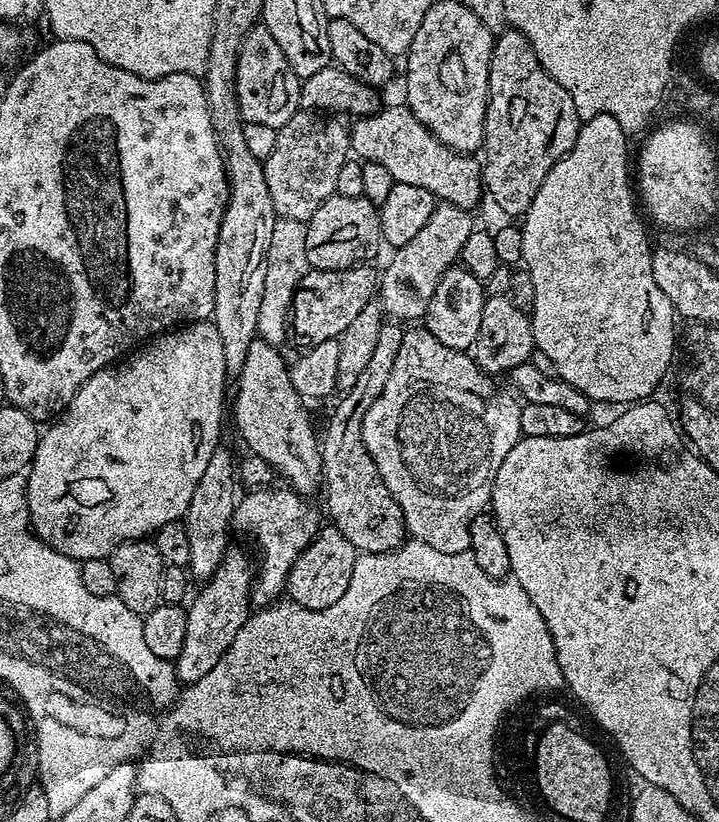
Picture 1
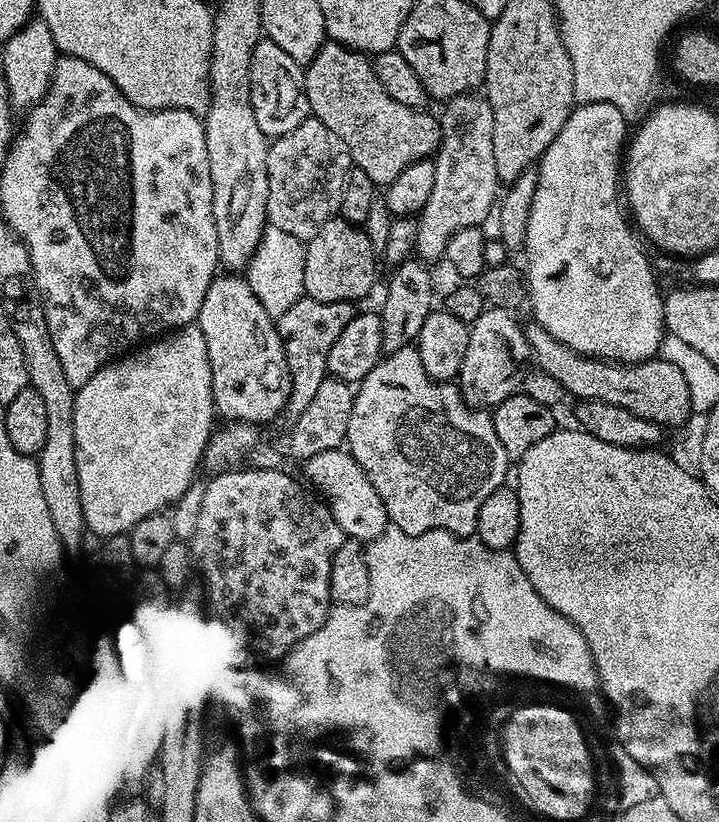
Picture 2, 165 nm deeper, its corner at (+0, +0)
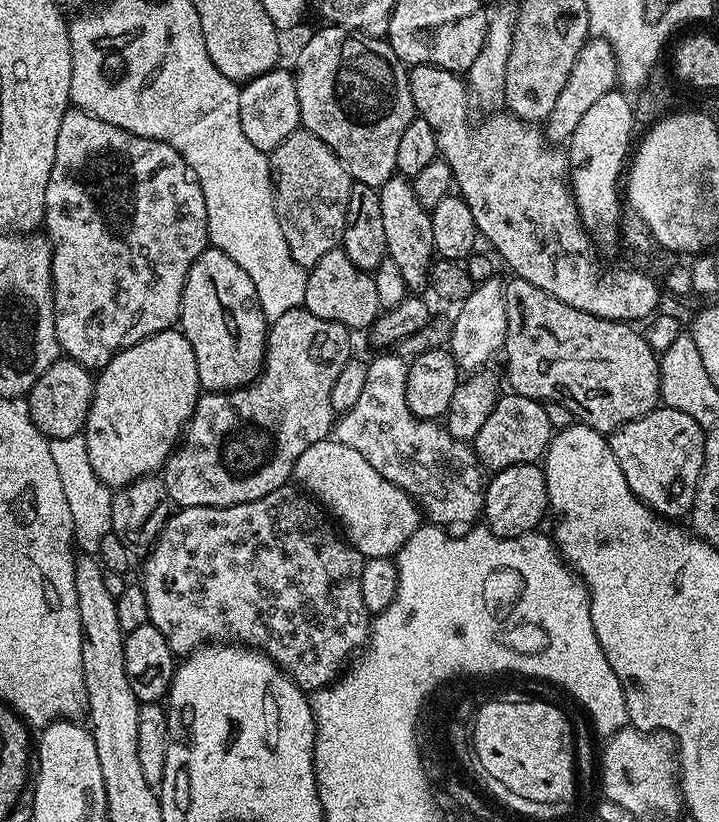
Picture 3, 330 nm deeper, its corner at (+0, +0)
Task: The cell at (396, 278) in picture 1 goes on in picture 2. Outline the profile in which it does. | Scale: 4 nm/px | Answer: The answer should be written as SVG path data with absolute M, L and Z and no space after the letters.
M480 94L454 96L443 105L444 113L439 113L440 146L434 153L434 191L430 202L421 210L418 217L418 242L415 255L425 262L440 260L446 246L454 234L463 228L478 228L488 215L493 215L498 204L498 189L502 182L498 178L498 166L494 166L494 110L490 102Z

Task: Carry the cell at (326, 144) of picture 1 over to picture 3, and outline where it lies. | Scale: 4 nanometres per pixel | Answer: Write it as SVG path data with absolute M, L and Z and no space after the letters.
M302 126L270 153L270 163L272 193L276 195L282 238L286 238L286 246L290 246L294 262L310 269L318 258L341 247L346 230L346 206L350 206L350 190L354 183L352 175L322 138L310 134Z

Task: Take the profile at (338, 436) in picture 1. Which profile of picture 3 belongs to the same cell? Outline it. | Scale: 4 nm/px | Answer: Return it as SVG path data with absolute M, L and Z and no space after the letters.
M399 174L391 176L378 191L382 202L382 226L386 230L387 259L397 264L410 290L420 290L416 288L424 288L429 283L429 268L436 256L434 230L430 226L431 211L418 202L411 179Z

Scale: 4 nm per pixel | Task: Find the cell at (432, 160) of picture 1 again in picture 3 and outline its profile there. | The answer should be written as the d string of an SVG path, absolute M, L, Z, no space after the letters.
M339 26L320 27L324 28L318 29L296 56L294 75L300 123L307 132L322 138L322 142L334 150L355 183L378 190L391 176L397 175L398 142L402 138L402 130L406 130L416 116L414 98L410 98L408 68L398 54L394 54L387 39Z

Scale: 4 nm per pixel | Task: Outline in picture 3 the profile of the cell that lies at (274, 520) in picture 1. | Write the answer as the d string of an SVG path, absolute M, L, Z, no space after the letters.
M285 486L266 494L262 498L254 498L254 502L242 502L238 506L230 506L229 508L190 506L173 511L169 515L168 521L164 523L164 529L156 537L156 543L152 545L148 555L143 557L141 564L144 565L140 568L138 583L141 590L146 594L148 623L162 633L162 638L166 638L166 646L170 646L170 650L177 657L183 658L195 652L196 649L203 648L213 642L254 648L257 652L265 652L302 691L311 694L320 688L329 687L337 679L341 669L349 663L348 655L352 651L355 653L367 645L370 631L370 613L366 602L362 602L364 562L365 557L361 556L360 551L352 547L347 539L337 531L333 521L325 515L321 505L311 495L305 494L295 487Z

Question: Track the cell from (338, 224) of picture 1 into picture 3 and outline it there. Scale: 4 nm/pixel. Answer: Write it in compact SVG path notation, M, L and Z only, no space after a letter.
M343 247L330 250L330 254L318 258L318 262L310 269L307 269L308 281L306 282L306 298L303 307L310 310L310 314L318 314L318 318L326 318L330 322L338 322L350 330L367 330L376 321L377 316L381 315L382 309L378 302L378 289L374 287L372 273L364 272L344 253Z

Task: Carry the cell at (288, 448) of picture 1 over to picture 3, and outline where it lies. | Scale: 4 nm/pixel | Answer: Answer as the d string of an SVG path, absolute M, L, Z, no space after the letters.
M209 246L205 248L202 254L198 254L198 258L194 262L194 266L190 266L190 274L186 278L178 328L179 331L183 332L194 350L194 362L198 362L198 378L200 379L201 389L204 392L233 392L236 388L247 388L260 375L264 367L264 346L268 343L269 327L269 321L264 319L264 311L260 308L258 294L254 290L254 282L250 282L250 274L246 274L246 270L242 270L242 266L238 266L238 262L234 262L234 258L222 254L222 250L218 250L217 248Z

